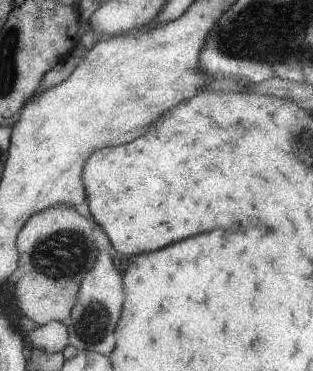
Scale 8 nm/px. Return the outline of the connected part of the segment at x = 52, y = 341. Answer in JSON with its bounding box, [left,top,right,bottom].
[24,321,70,354]

